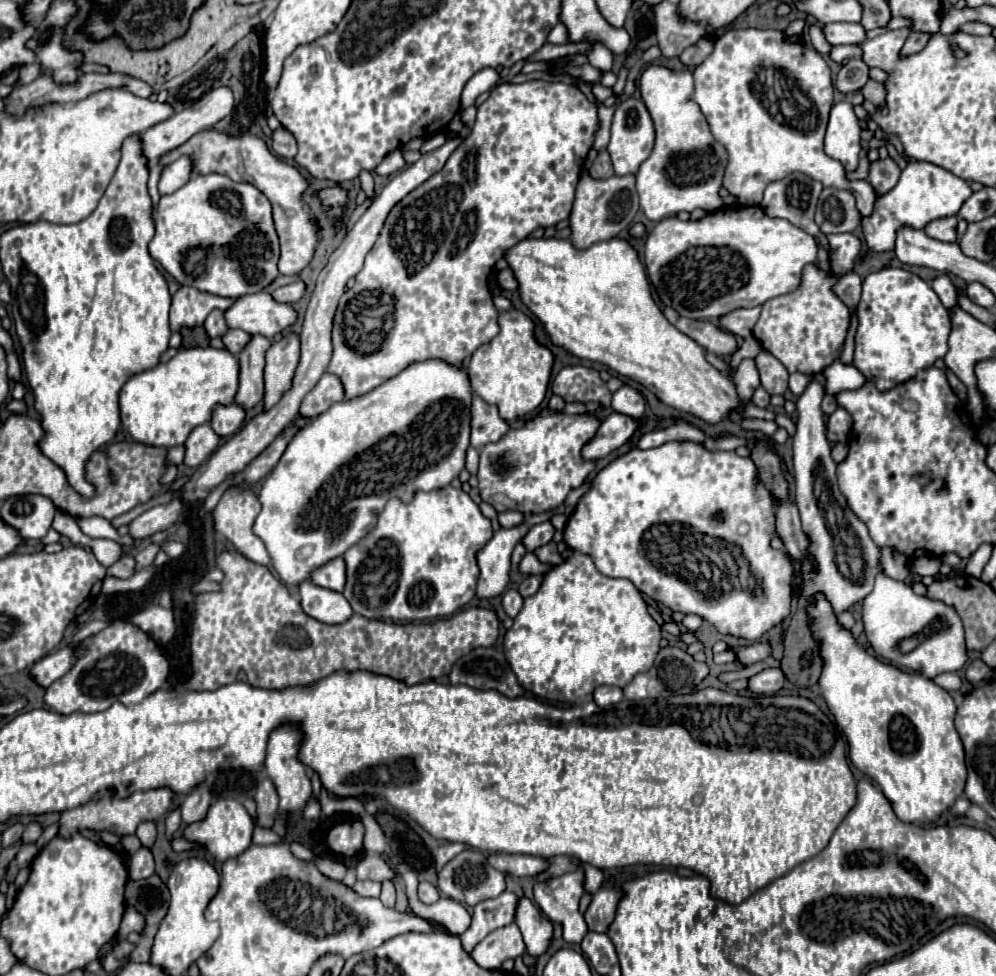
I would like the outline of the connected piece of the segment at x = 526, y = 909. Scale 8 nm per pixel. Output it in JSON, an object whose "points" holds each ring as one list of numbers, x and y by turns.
{"points":[[524,896,518,902,516,924,524,936,526,952,530,956,540,956,550,948,552,938,554,938,554,926,540,910,536,910,532,900]]}

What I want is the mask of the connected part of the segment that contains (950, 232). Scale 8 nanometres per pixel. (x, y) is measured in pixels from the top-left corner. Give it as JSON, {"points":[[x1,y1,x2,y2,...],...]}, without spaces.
{"points":[[950,216,950,218,940,218,940,220,934,220,930,222,924,232,930,236,930,238,936,238,940,242,956,242,956,224,958,224,958,218,956,216]]}

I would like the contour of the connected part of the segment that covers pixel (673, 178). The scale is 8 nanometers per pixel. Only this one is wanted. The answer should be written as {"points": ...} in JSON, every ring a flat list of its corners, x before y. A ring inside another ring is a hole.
{"points":[[650,66,640,76,638,88,642,92,642,100,654,120,656,128,656,144,650,154,650,158,640,166,640,172,636,174,636,190,640,200,640,210,654,222,676,216,678,212,686,210,692,212,694,208,702,210,718,210,724,206,718,190,722,186,722,176,726,168,726,150,722,144,718,144,710,132,710,126,706,124,706,118,702,116,698,104,692,100,694,92,694,80,688,70,684,72,672,72,664,66]]}

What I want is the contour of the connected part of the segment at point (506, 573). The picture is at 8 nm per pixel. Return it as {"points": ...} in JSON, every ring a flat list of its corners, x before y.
{"points":[[566,507,540,514,533,514,525,518,522,524,514,528,500,528,492,540,478,552,478,566,480,566,480,580,476,588,478,598,494,598,500,596,510,580,510,554,514,546,520,542,522,536,526,536,528,528,532,524,551,519,557,513,564,513]]}

